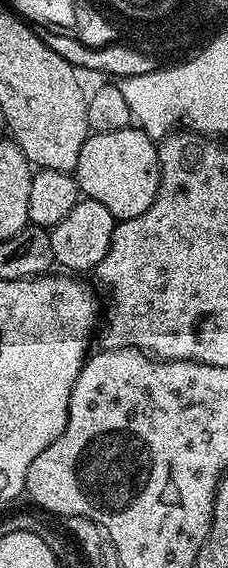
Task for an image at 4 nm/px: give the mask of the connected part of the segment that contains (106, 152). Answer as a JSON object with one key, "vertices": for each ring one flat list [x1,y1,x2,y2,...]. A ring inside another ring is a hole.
{"vertices":[[136,126,110,132,93,132,83,142,83,150,79,150,79,162,75,169,75,179,82,197,100,202,111,210,114,221,130,220,143,210,147,210,155,202,155,194,159,190,161,163,157,157,158,145]]}

